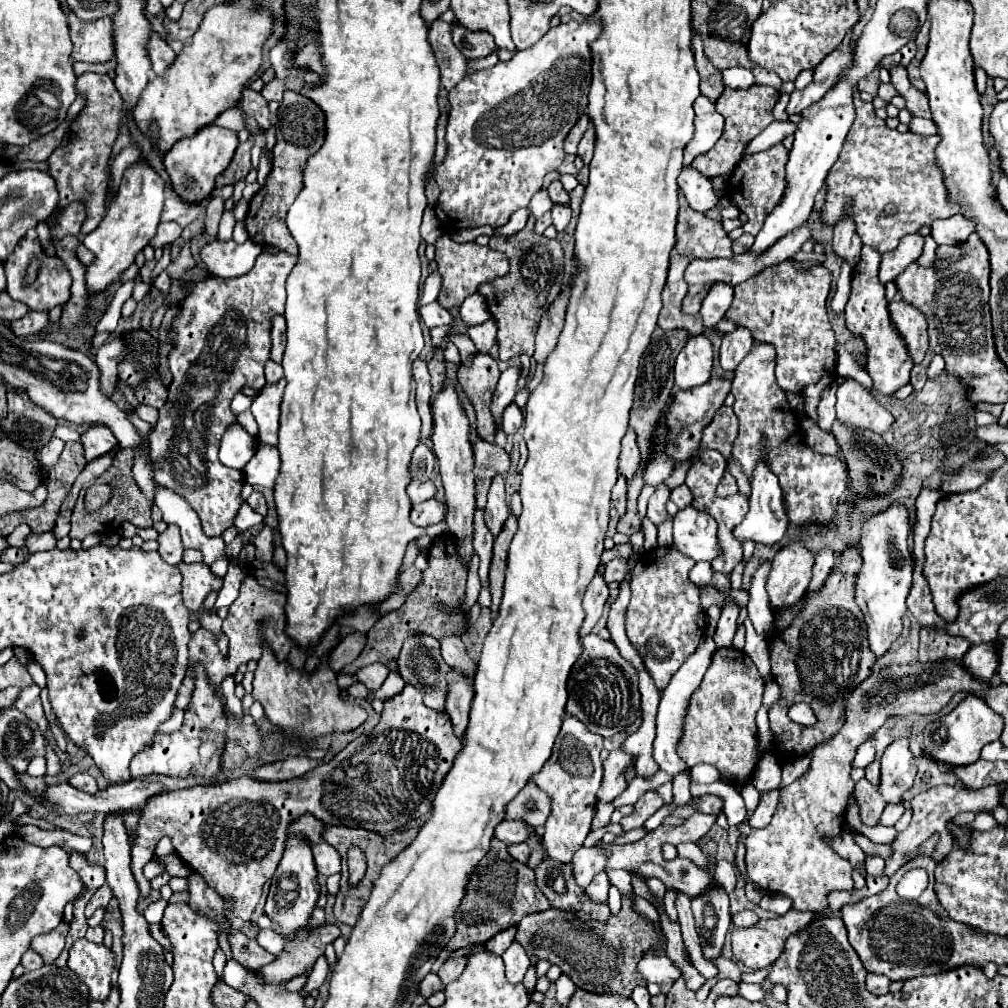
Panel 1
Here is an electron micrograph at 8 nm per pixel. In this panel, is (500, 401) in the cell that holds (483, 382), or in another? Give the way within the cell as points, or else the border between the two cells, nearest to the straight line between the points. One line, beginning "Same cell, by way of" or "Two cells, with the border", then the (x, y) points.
Two cells, with the border (494, 442), (495, 423), (493, 415), (490, 411), (490, 405), (496, 385), (500, 380), (501, 373)

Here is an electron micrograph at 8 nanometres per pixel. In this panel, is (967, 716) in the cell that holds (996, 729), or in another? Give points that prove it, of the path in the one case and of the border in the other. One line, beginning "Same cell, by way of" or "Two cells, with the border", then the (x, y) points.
Same cell, by way of (971, 722)

